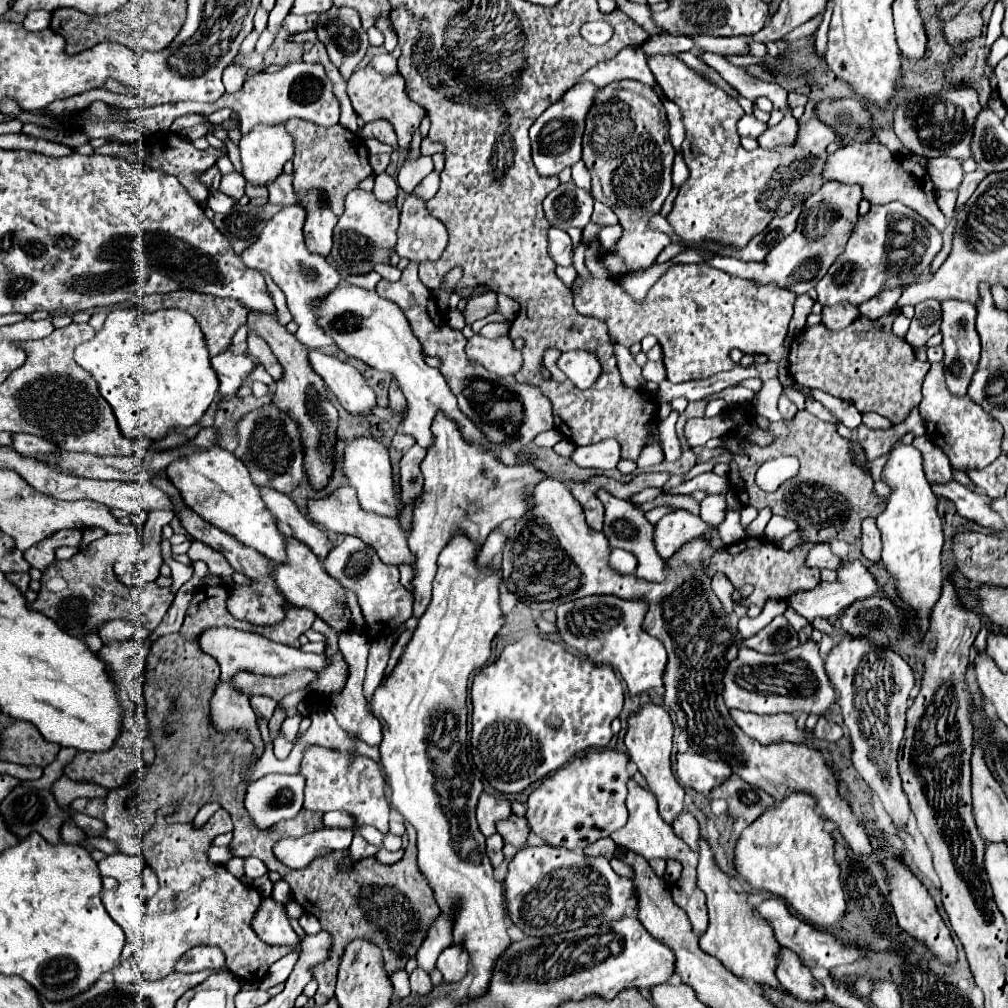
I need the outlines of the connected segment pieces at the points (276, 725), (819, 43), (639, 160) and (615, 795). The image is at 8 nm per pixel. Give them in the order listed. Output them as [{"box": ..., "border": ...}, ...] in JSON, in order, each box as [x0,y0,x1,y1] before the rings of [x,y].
[{"box":[268,705,285,742],"border":[[[278,705],[268,723],[271,742],[277,737],[285,718],[284,710]]]},{"box":[815,3,833,59],"border":[[[833,3],[827,4],[827,9],[823,14],[823,19],[821,24],[819,25],[819,29],[817,29],[817,33],[815,33],[815,47],[817,47],[817,55],[823,59],[823,55],[825,55],[827,49],[827,39],[828,39],[828,30],[833,13]]]},{"box":[583,81,675,275],"border":[[[623,81],[609,83],[607,87],[597,91],[595,103],[591,105],[591,111],[585,119],[585,133],[583,133],[583,161],[585,167],[591,171],[591,195],[593,199],[605,203],[611,207],[619,223],[623,227],[623,237],[613,245],[611,255],[621,257],[627,265],[629,275],[637,275],[645,269],[649,269],[657,255],[663,251],[663,247],[671,241],[669,235],[663,232],[652,230],[648,227],[649,217],[661,211],[663,201],[671,193],[671,165],[675,157],[675,149],[667,135],[667,117],[663,105],[659,105],[651,93],[639,87],[625,87]]]},{"box":[527,751,627,851],"border":[[[589,751],[575,757],[571,765],[545,777],[527,801],[527,821],[535,835],[549,845],[583,851],[595,841],[609,837],[627,823],[627,755],[619,751]]]}]

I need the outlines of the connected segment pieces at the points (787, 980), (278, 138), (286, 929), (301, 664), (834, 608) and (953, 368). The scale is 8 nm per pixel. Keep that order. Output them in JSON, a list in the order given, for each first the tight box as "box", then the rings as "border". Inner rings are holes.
[{"box":[775,949,825,1001],"border":[[[789,949],[781,951],[781,961],[779,961],[779,967],[775,973],[777,973],[779,983],[791,995],[795,995],[795,999],[805,999],[805,1001],[823,1001],[825,999],[823,985],[811,975],[811,971],[807,967],[801,965],[799,957],[793,951],[789,951]]]},{"box":[239,123,293,187],"border":[[[283,123],[253,127],[249,135],[241,137],[239,151],[245,181],[267,187],[283,173],[283,165],[293,157],[293,139]]]},{"box":[253,897,299,947],"border":[[[271,897],[263,899],[259,911],[253,917],[253,931],[259,935],[261,941],[269,945],[287,945],[299,947],[299,935],[291,929],[281,905],[275,905]]]},{"box":[199,629,329,683],"border":[[[211,629],[205,631],[199,639],[199,645],[205,653],[213,655],[219,665],[221,665],[221,683],[231,681],[233,675],[237,675],[239,671],[249,671],[249,673],[257,673],[257,675],[271,675],[271,677],[281,677],[281,675],[289,675],[291,671],[297,669],[311,669],[315,673],[321,673],[323,669],[329,667],[327,657],[325,655],[313,655],[313,653],[303,653],[301,649],[293,649],[275,641],[269,641],[257,633],[251,631],[239,631],[239,629]]]},{"box":[787,559,883,621],"border":[[[855,559],[855,561],[841,561],[839,569],[837,569],[837,581],[833,583],[819,583],[819,587],[811,589],[811,591],[797,591],[795,595],[791,595],[787,599],[787,605],[793,607],[799,615],[803,615],[807,621],[813,621],[815,617],[823,617],[823,619],[831,619],[837,617],[841,613],[841,609],[845,609],[849,603],[857,601],[857,599],[865,599],[875,595],[877,591],[883,589],[883,583],[869,573],[869,569],[865,569],[865,565]]]},{"box":[941,299,981,397],"border":[[[949,299],[949,301],[941,301],[941,309],[943,309],[941,333],[943,333],[943,351],[945,351],[945,359],[943,359],[945,383],[953,395],[963,397],[967,395],[967,387],[975,375],[975,367],[979,365],[979,355],[981,355],[981,343],[975,329],[975,305]]]}]

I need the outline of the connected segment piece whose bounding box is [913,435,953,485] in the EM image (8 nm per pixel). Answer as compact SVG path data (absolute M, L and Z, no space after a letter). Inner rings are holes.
M921 435L921 437L913 439L913 445L923 455L923 467L925 467L925 475L927 475L929 483L943 485L943 483L951 483L953 481L951 463L949 463L947 455L935 443L931 443L925 435Z

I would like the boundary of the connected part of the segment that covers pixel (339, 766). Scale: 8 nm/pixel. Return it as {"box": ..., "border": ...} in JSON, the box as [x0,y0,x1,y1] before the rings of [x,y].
{"box":[299,745,389,833],"border":[[[309,745],[303,751],[299,773],[305,777],[303,807],[311,811],[347,811],[355,819],[355,831],[371,825],[389,833],[389,803],[385,799],[385,777],[371,757],[355,757],[349,751],[331,751],[321,745]]]}

